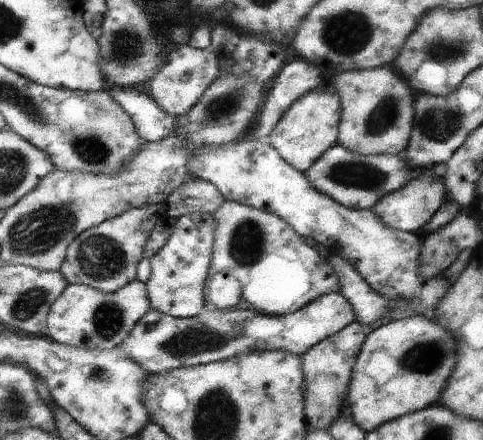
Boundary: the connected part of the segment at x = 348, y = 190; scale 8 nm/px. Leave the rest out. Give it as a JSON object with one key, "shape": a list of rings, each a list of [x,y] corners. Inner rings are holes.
{"shape":[[[337,143],[308,168],[305,176],[312,188],[336,203],[356,210],[373,210],[386,194],[404,188],[410,180],[419,177],[422,171],[421,168],[410,166],[402,154],[360,155]]]}

